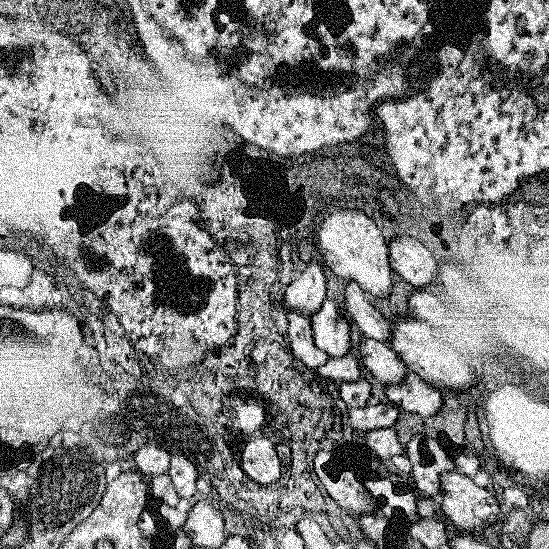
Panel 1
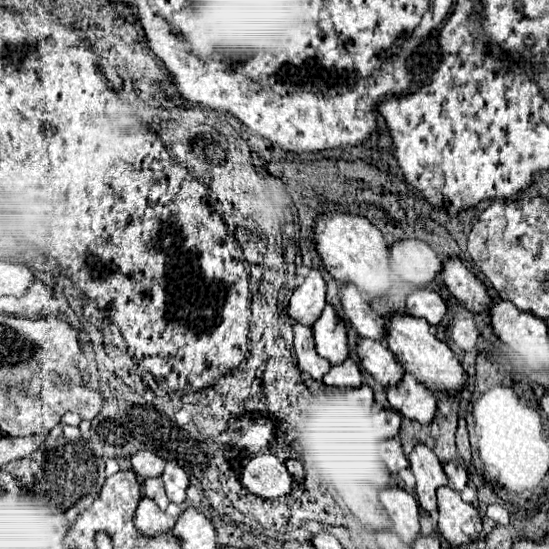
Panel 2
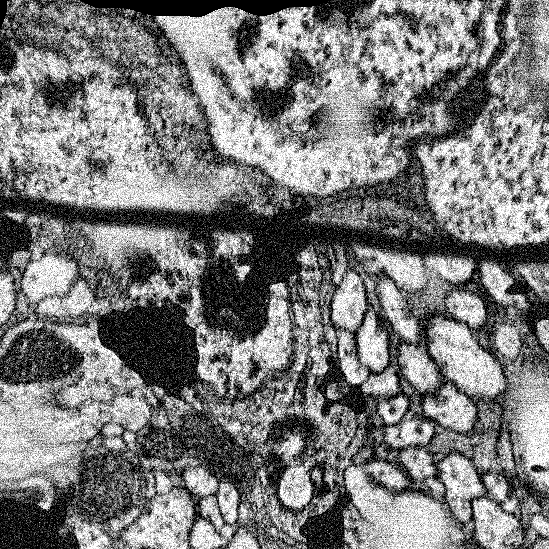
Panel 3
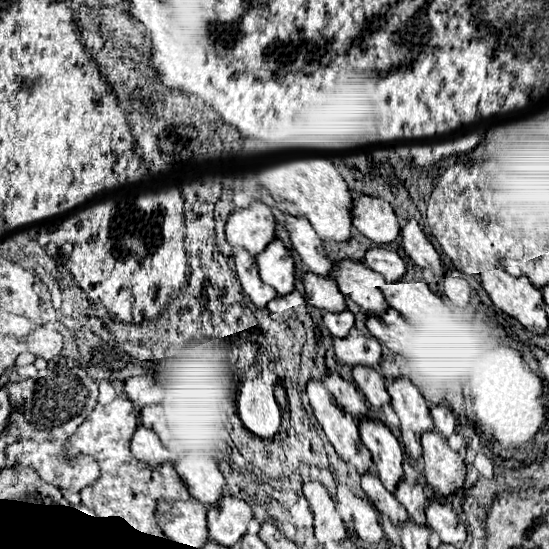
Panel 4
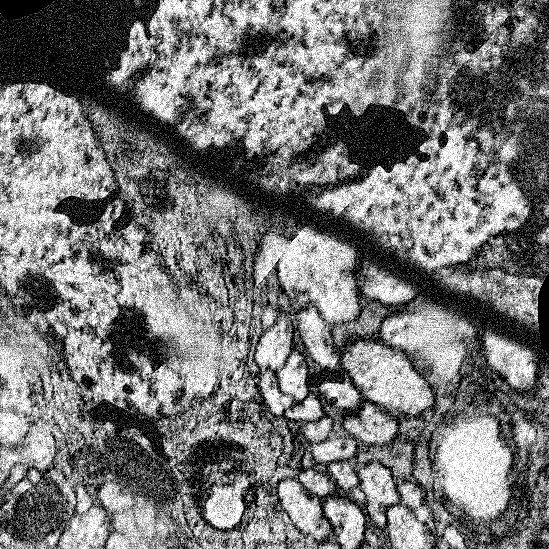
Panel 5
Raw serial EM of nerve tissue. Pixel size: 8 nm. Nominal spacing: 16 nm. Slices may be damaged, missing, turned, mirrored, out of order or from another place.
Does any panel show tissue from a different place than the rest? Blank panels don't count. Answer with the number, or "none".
none

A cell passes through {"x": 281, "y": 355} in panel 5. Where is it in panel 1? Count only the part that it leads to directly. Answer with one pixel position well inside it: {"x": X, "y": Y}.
{"x": 306, "y": 294}

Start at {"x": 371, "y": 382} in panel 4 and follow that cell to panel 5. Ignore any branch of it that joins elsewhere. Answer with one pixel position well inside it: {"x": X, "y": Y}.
{"x": 345, "y": 478}

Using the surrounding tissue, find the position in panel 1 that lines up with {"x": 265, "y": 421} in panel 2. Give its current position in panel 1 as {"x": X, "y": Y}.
{"x": 256, "y": 402}

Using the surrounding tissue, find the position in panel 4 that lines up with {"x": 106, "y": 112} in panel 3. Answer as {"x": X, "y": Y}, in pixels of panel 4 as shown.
{"x": 40, "y": 27}

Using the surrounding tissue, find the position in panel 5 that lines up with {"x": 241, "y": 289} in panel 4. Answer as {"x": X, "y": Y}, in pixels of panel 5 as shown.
{"x": 262, "y": 402}

